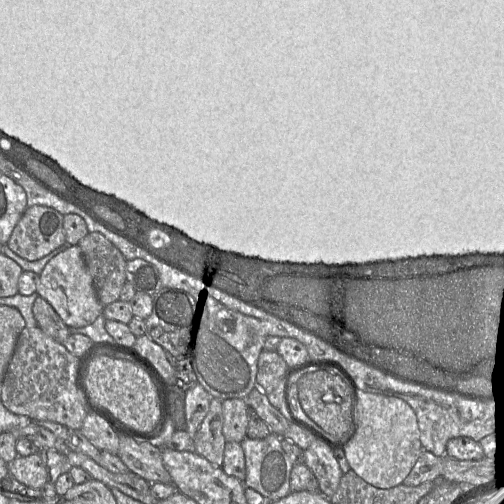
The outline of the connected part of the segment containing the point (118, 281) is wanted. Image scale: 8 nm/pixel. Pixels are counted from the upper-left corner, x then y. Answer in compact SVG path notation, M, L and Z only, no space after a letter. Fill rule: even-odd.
M89 232L77 245L100 303L105 307L119 300L126 282L127 263L119 249L99 232Z

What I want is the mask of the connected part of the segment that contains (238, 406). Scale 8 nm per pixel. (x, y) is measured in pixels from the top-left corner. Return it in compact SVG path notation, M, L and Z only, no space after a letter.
M229 399L223 401L223 434L227 442L242 443L247 438L250 407L246 400Z

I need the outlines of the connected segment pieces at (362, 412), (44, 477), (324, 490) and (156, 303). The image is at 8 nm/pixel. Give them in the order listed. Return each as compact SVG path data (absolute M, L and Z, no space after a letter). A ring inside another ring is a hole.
M359 389L357 394L356 432L343 446L350 468L364 481L380 489L403 484L422 451L415 412L407 402L395 396Z
M39 453L17 456L8 463L8 472L22 484L41 489L48 481L48 471Z
M316 439L303 453L304 463L318 480L319 492L330 499L344 474L334 456L334 449Z
M162 287L152 296L152 311L145 319L146 334L174 358L192 358L197 347L197 307L194 298L181 289Z

